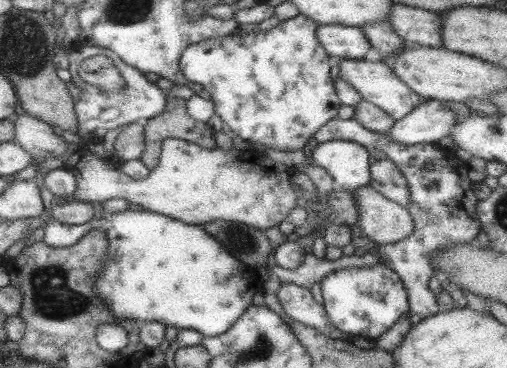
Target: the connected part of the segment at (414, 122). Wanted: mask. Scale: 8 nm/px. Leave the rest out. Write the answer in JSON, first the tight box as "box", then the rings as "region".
{"box":[383,99,458,145],"region":[[[424,99],[414,107],[414,111],[394,122],[394,126],[383,135],[404,145],[432,144],[450,134],[458,119],[458,115],[448,107],[448,102]]]}

